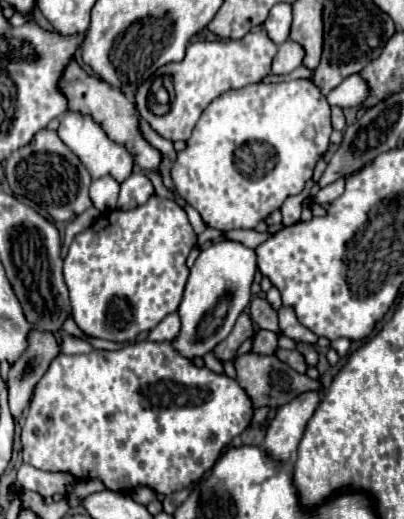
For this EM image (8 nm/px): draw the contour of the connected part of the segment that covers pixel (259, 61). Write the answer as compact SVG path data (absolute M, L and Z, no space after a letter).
M265 30L249 32L241 40L227 40L227 42L193 42L187 48L187 54L181 62L167 64L159 70L159 74L171 74L175 84L175 100L171 102L171 108L163 116L155 116L149 110L148 96L152 80L147 79L143 86L135 94L135 106L141 114L141 118L163 138L177 142L177 140L189 140L201 112L207 108L211 100L215 100L219 94L235 88L243 88L247 84L261 82L265 76L271 74L271 60L277 54L277 44L267 36Z

